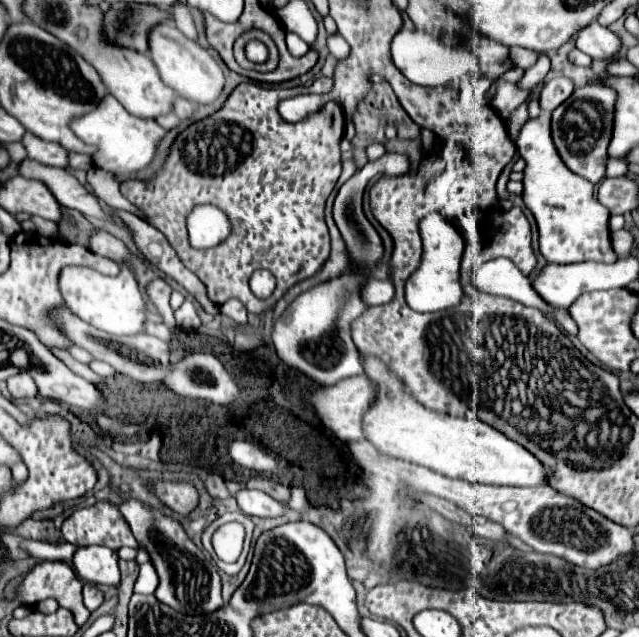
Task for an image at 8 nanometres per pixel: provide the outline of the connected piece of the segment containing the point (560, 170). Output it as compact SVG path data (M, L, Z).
M541 114L539 118L531 118L519 132L519 140L517 150L521 154L521 158L527 162L525 166L525 176L523 176L523 202L525 206L531 210L531 214L537 220L539 226L539 250L545 256L547 262L553 264L571 264L571 262L605 262L605 264L613 263L618 260L615 252L609 242L609 212L603 204L599 204L599 200L595 198L593 190L595 186L591 182L587 182L581 176L575 176L565 164L563 160L559 160L559 154L555 152L553 140L551 140L551 116L549 114Z

